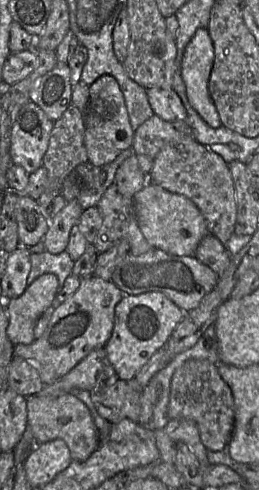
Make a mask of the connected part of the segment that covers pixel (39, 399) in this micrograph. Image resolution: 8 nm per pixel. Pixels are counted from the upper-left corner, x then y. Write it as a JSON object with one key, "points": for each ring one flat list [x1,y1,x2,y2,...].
{"points":[[40,393,27,397,27,424,30,425,34,439,45,443,62,439,67,444,71,458,75,461,86,461,100,445,99,431,89,408,72,393,57,397]]}

